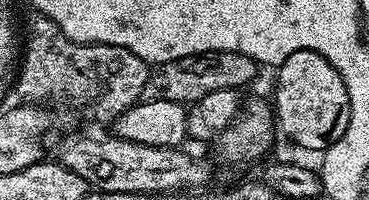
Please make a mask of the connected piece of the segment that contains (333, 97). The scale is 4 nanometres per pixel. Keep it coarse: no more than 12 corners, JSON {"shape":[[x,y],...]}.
{"shape":[[325,54],[277,68],[278,129],[328,150],[351,123],[349,92]]}

